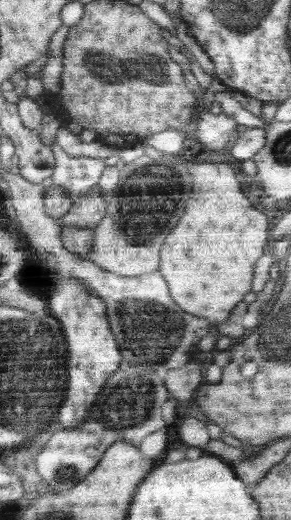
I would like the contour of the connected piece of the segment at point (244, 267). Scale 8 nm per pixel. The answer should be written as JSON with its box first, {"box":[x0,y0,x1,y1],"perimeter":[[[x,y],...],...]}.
{"box":[163,163,269,327],"perimeter":[[[195,163],[191,165],[191,177],[195,177],[195,197],[191,197],[191,205],[187,205],[187,213],[183,221],[179,221],[179,229],[167,237],[167,245],[163,245],[163,277],[171,281],[171,297],[187,309],[187,313],[195,313],[197,317],[205,317],[212,327],[229,319],[230,313],[239,305],[245,293],[251,291],[253,269],[263,249],[267,245],[269,221],[267,217],[253,209],[247,197],[241,193],[235,171],[225,163]]]}

